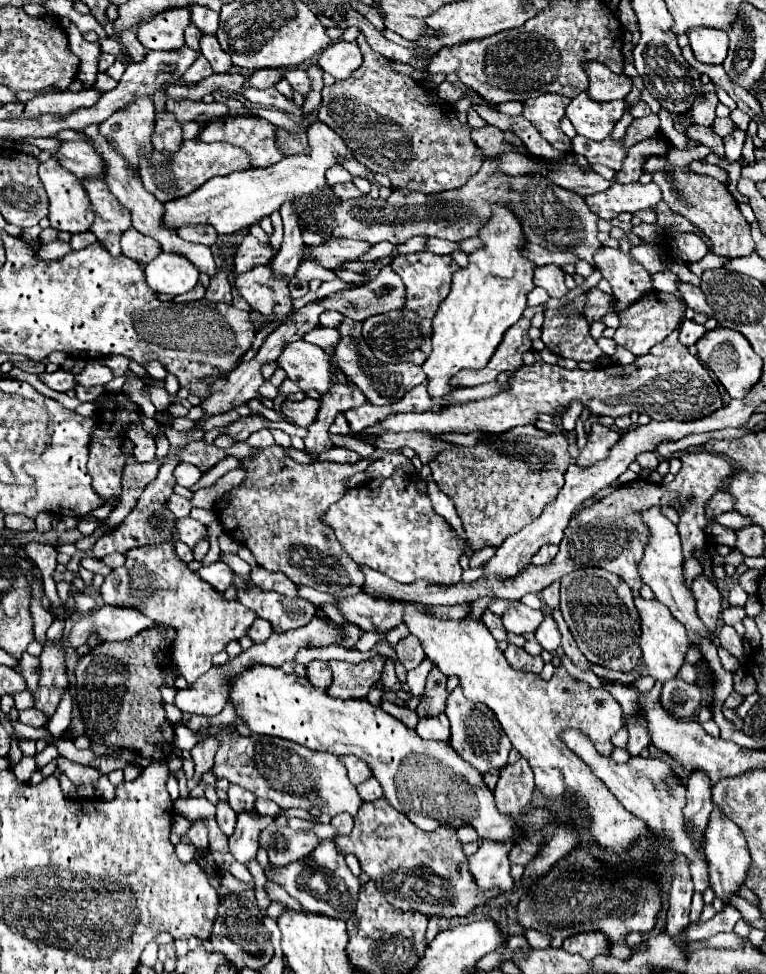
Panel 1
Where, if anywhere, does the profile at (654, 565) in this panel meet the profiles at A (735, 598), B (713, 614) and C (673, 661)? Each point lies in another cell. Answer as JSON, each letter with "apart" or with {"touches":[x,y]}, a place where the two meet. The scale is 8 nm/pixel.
{"A":"apart","B":{"touches":[698,616]},"C":{"touches":[675,617]}}

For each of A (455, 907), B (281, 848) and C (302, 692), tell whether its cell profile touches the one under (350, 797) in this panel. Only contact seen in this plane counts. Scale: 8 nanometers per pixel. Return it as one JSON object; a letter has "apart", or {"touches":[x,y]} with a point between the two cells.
{"A":{"touches":[359,809]},"B":"apart","C":{"touches":[294,742]}}

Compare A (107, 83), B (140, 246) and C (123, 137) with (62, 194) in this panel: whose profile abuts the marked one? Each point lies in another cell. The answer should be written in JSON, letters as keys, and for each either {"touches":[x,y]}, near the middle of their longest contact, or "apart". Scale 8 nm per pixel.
{"A":"apart","B":"apart","C":"apart"}

